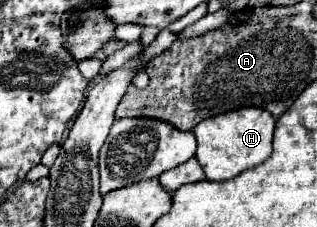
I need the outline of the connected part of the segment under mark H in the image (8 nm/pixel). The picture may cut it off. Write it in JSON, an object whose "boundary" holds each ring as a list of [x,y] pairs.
{"boundary":[[[240,107],[200,121],[192,131],[198,141],[196,159],[202,165],[206,179],[234,179],[242,171],[264,163],[272,155],[272,133],[276,119],[262,107]]]}

